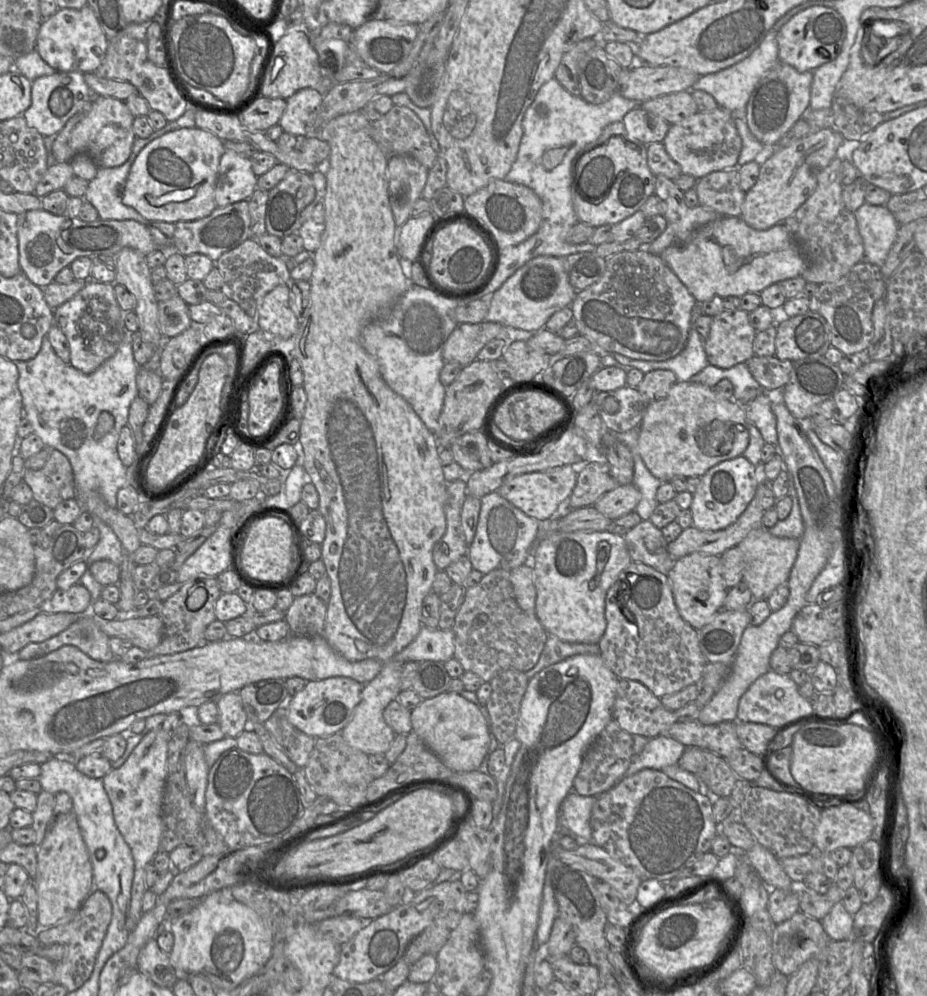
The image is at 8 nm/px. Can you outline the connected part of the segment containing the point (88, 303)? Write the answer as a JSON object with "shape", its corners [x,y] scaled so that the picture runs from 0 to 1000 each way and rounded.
{"shape":[[[94,281],[92,287],[77,300],[58,310],[58,324],[71,337],[76,347],[76,366],[97,376],[119,359],[139,334],[133,323],[134,312],[123,293],[123,284]]]}

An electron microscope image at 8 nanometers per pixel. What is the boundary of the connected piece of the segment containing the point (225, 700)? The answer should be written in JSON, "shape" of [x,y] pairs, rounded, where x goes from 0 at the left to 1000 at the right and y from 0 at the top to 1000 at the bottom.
{"shape":[[[258,695],[242,697],[233,707],[236,714],[234,727],[244,740],[255,741],[268,731],[268,720],[262,711]]]}

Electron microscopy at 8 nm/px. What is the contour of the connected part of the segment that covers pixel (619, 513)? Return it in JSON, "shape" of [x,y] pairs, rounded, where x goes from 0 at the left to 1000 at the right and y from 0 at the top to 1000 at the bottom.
{"shape":[[[680,485],[668,487],[653,495],[640,508],[658,522],[663,522],[685,513],[690,502],[689,491],[683,485]]]}

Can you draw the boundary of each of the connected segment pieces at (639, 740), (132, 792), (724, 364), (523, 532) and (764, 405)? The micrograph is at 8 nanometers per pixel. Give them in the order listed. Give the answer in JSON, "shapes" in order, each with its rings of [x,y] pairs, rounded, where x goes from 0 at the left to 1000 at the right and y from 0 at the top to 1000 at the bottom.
{"shapes":[[[[693,738],[682,739],[682,764],[673,780],[682,779],[694,772],[713,774],[720,769],[729,768],[740,751],[736,746],[721,739],[702,742]]],[[[170,730],[163,733],[145,751],[137,764],[128,771],[121,771],[111,781],[111,789],[121,807],[126,831],[139,848],[145,861],[145,882],[142,886],[136,931],[141,936],[152,920],[152,907],[159,891],[157,869],[173,853],[176,833],[174,810],[180,780],[180,736]]],[[[798,309],[781,311],[769,318],[759,343],[765,365],[785,370],[813,357],[812,343],[817,332],[808,323],[808,313]]],[[[536,493],[523,497],[519,500],[513,535],[504,554],[509,570],[523,577],[533,571],[552,572],[571,565],[574,551],[581,544],[583,527],[580,522],[567,517]]],[[[820,395],[808,407],[800,407],[800,409],[807,423],[818,430],[825,445],[833,446],[840,451],[838,421],[832,412],[832,407],[831,399],[825,395]]]]}

